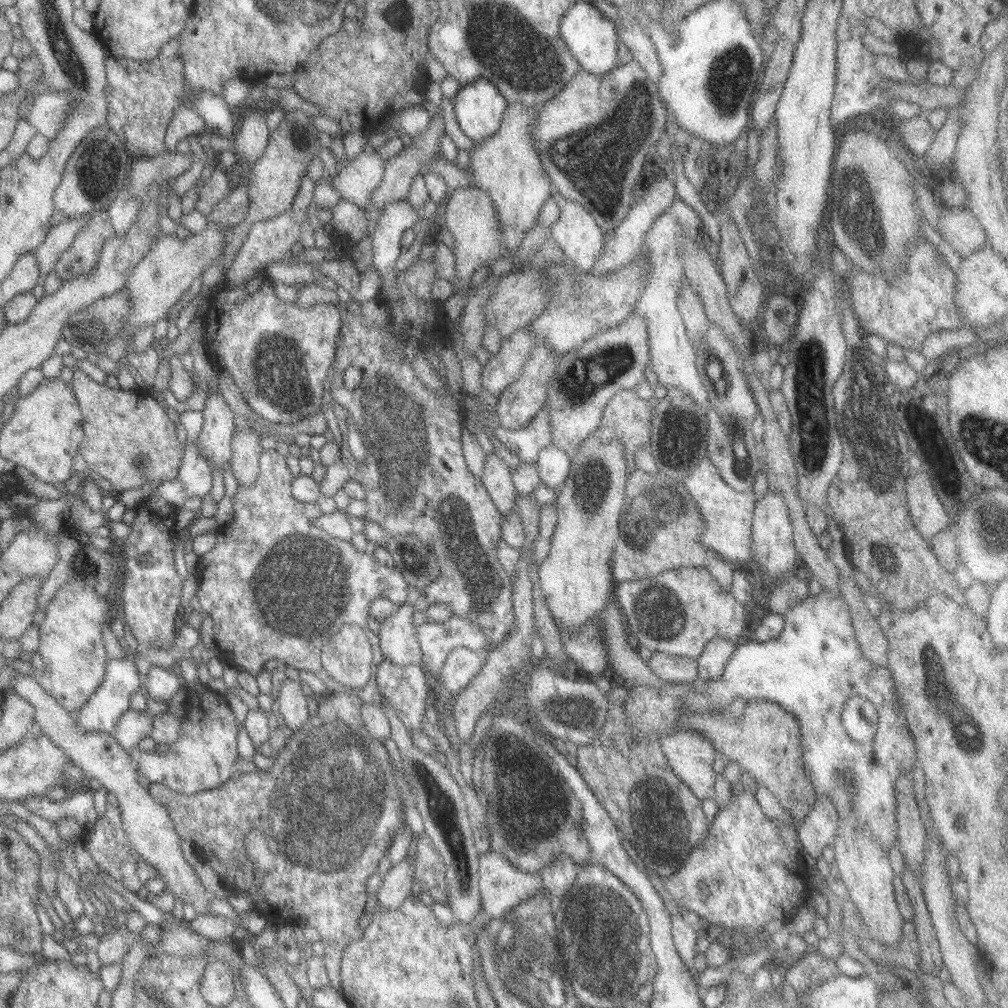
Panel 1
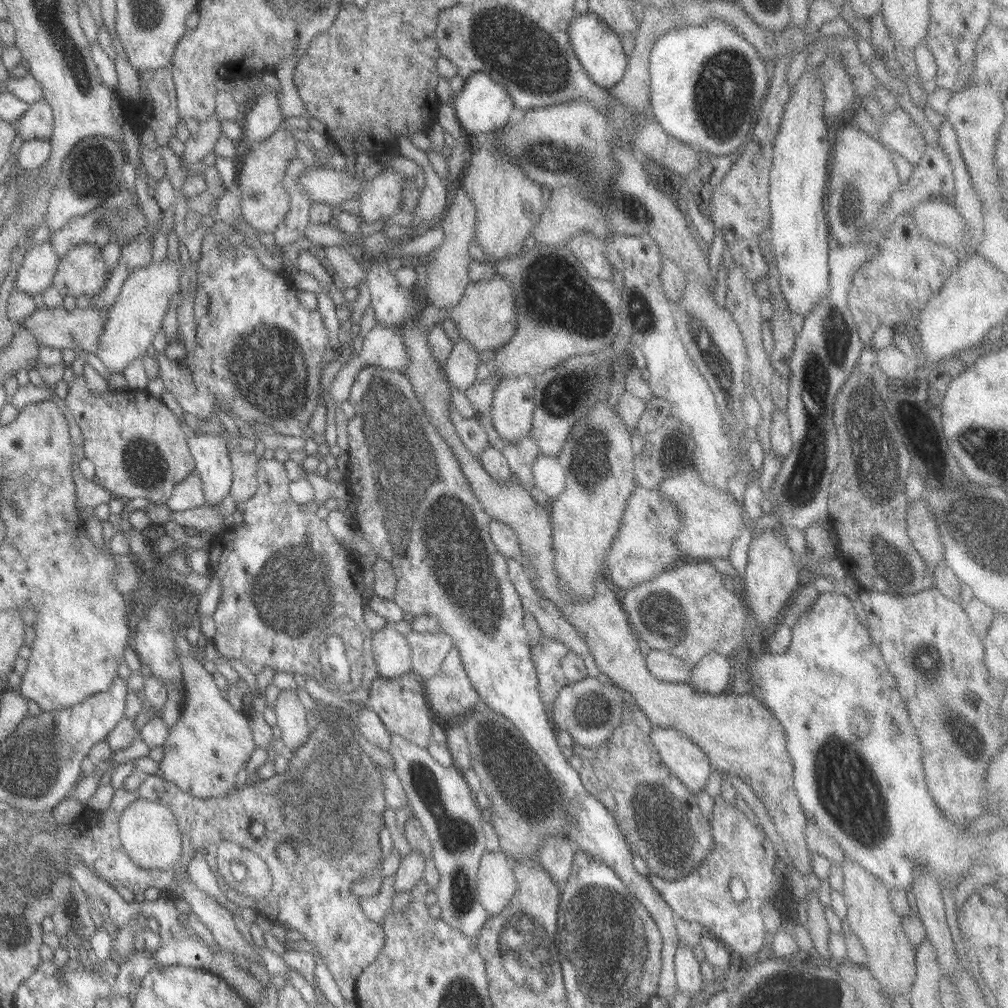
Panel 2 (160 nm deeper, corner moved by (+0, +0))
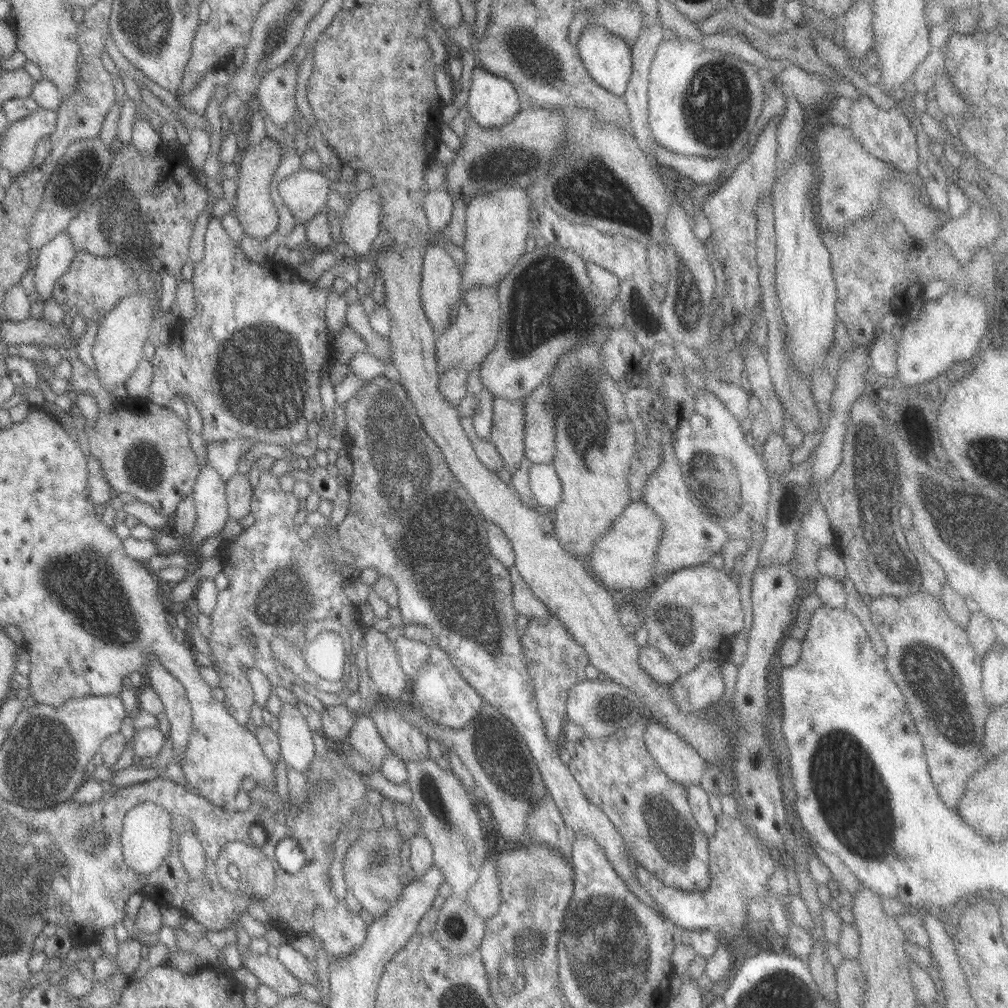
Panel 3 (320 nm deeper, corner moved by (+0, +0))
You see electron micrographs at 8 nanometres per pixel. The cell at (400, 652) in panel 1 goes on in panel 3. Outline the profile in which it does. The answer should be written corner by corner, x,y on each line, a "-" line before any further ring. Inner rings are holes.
368,627
363,636
366,671
380,697
397,700
405,693
406,676
398,663
392,641
383,633

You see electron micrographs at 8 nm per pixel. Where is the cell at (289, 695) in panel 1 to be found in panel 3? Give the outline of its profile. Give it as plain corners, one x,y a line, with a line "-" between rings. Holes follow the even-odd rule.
283,702
276,717
279,724
276,732
280,746
279,761
286,768
304,773
314,757
311,730
292,704

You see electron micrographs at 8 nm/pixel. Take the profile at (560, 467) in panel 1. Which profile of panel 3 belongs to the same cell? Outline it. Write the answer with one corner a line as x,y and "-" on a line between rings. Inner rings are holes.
530,463
527,470
528,488
536,507
550,515
561,499
562,489
551,464

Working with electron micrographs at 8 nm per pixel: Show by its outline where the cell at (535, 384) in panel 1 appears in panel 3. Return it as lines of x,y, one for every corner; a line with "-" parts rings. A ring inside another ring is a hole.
502,398
492,400
492,421
489,442
493,444
504,468
509,472
519,467
523,451
523,398
509,402

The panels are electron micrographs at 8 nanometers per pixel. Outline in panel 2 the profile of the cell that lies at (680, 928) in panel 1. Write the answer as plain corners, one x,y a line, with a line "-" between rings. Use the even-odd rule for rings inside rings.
677,942
674,953
674,976
677,992
685,993
689,997
704,993
704,983
699,971
699,963
692,954
692,950

